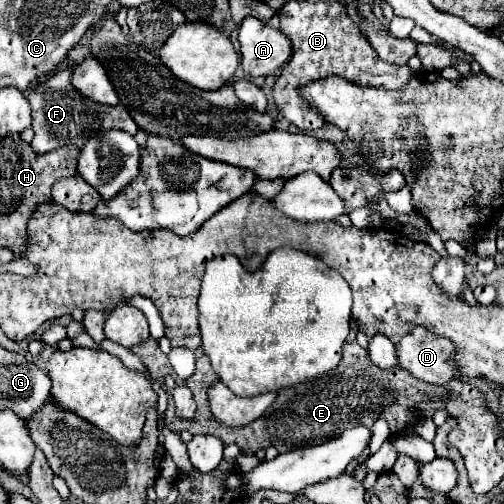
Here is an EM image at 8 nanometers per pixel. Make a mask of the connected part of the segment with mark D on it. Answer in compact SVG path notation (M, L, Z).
M416 327L416 331L400 339L396 345L396 355L398 365L424 383L444 385L456 375L456 369L450 363L452 343L430 335L422 327Z

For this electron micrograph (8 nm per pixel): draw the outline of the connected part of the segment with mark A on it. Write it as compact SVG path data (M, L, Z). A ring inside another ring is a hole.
M244 19L238 29L242 69L250 77L272 75L290 59L288 37L258 19Z

